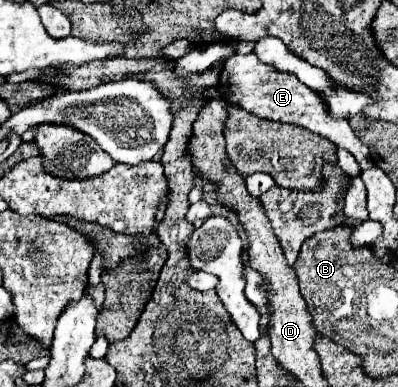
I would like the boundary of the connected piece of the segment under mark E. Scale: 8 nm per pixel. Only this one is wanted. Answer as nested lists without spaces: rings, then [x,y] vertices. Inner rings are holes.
[[[234,53],[232,57],[226,59],[224,69],[220,73],[218,91],[224,101],[240,105],[242,109],[254,113],[256,117],[300,125],[300,127],[310,129],[312,133],[328,137],[334,145],[342,145],[344,149],[348,149],[362,171],[372,167],[368,147],[358,139],[358,135],[352,131],[348,121],[332,121],[328,117],[328,107],[322,103],[322,99],[312,89],[308,89],[304,83],[296,81],[294,75],[278,73],[272,67],[262,65],[254,53],[248,53],[248,55]]]

